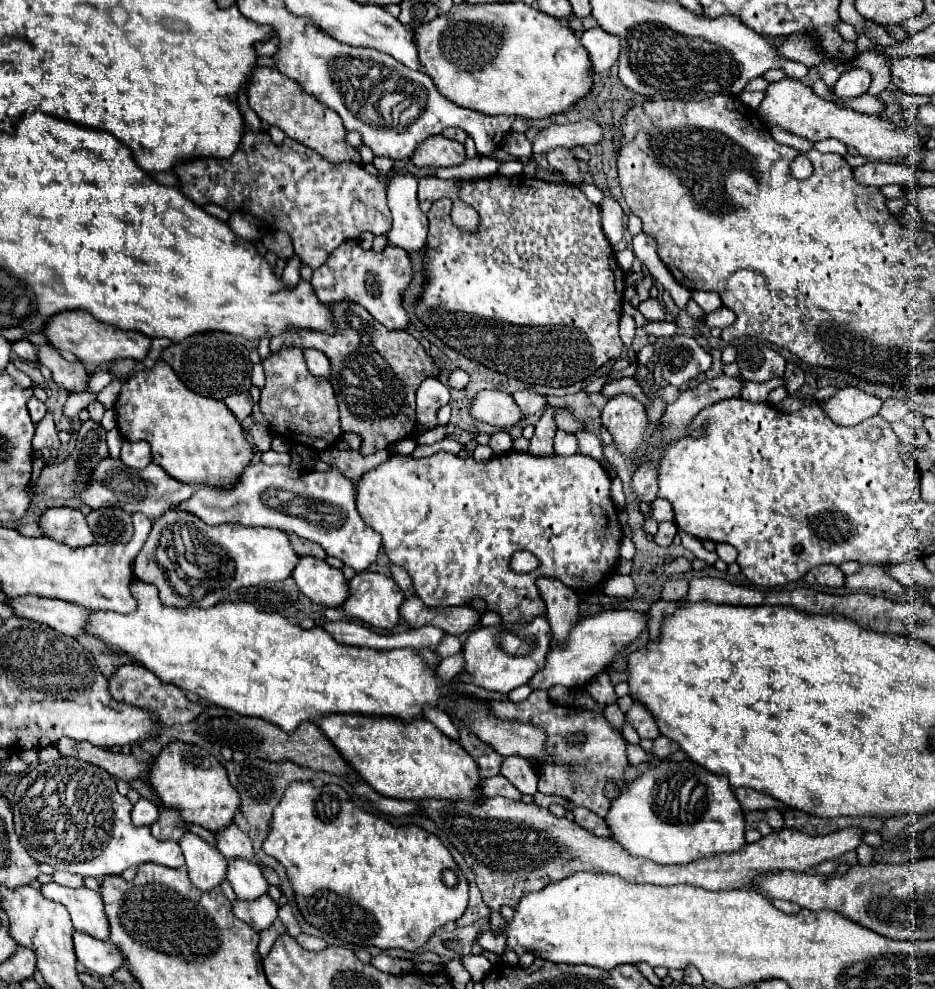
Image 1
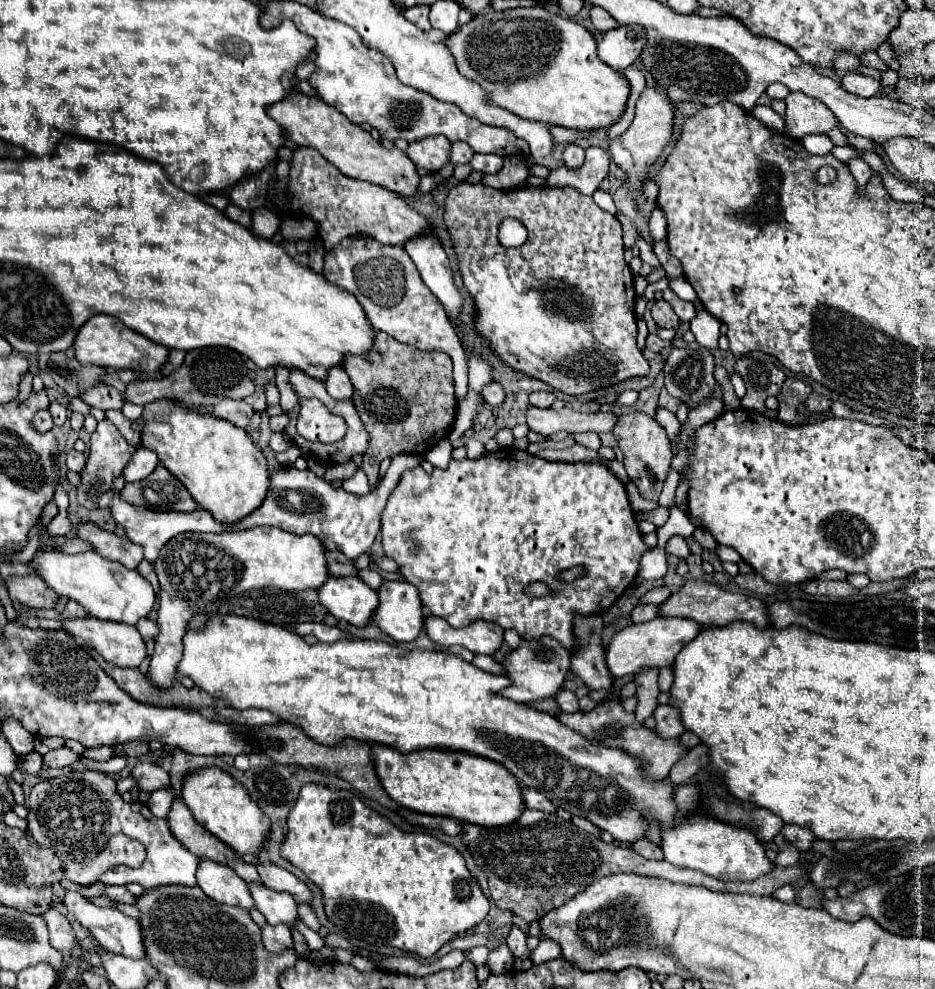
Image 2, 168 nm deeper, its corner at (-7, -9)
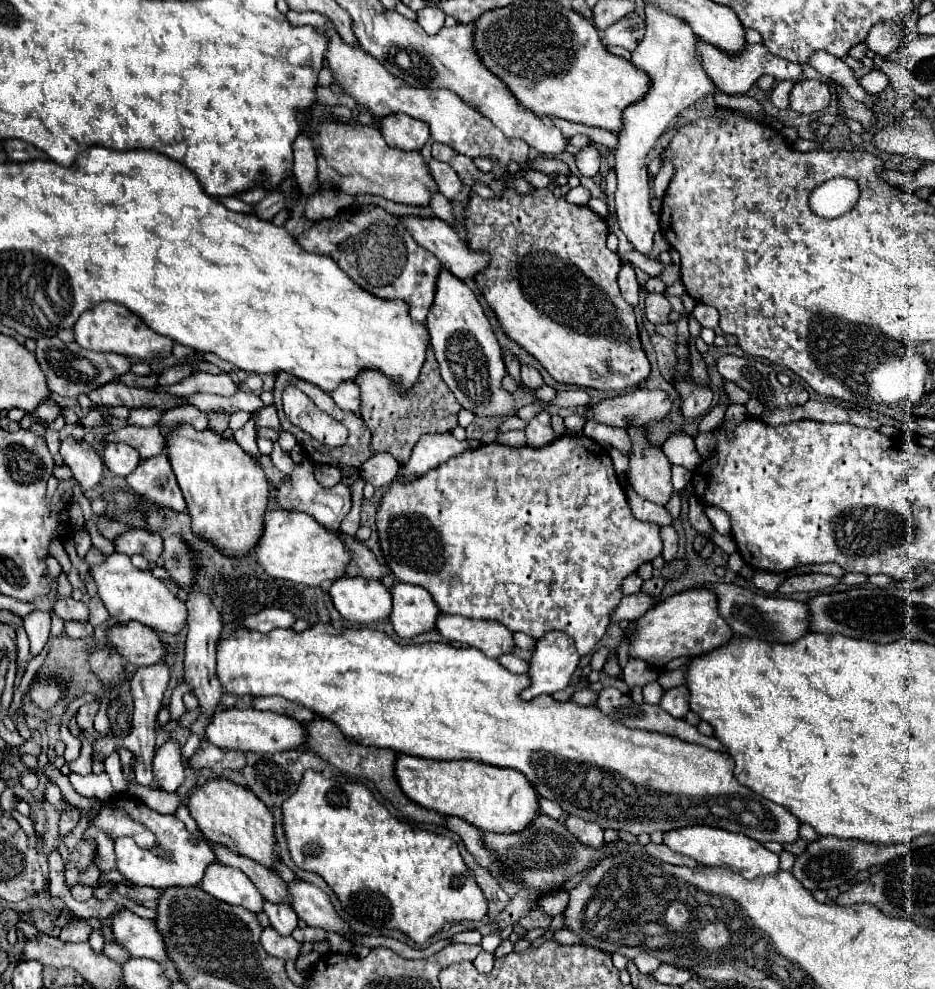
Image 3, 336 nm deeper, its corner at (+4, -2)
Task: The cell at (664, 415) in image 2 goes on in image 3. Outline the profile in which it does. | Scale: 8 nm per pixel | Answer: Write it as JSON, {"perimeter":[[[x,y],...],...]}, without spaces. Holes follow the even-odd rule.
{"perimeter":[[[682,429],[668,433],[668,437],[662,445],[662,451],[666,453],[670,463],[682,465],[690,471],[702,461],[702,457],[698,455],[698,451],[694,447],[694,439],[690,435],[686,435]]]}

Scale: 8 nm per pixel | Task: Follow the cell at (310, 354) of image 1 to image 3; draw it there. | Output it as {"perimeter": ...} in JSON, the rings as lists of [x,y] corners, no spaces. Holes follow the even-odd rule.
{"perimeter":[[[342,381],[332,393],[330,397],[336,401],[338,407],[342,407],[344,411],[354,411],[358,413],[358,407],[360,407],[360,391],[354,383],[350,381]]]}

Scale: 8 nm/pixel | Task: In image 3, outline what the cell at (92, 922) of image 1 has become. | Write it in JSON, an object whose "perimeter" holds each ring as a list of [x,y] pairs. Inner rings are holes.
{"perimeter":[[[128,909],[112,913],[110,931],[114,941],[122,945],[134,957],[148,957],[154,961],[166,961],[164,941],[156,933],[156,925],[150,919],[142,919]]]}

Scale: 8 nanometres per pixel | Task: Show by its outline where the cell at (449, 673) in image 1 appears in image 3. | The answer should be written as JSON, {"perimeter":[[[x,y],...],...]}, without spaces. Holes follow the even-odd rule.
{"perimeter":[[[512,653],[498,657],[498,663],[502,667],[506,667],[508,671],[512,671],[512,673],[524,673],[524,659],[520,659],[520,657],[512,655]]]}

